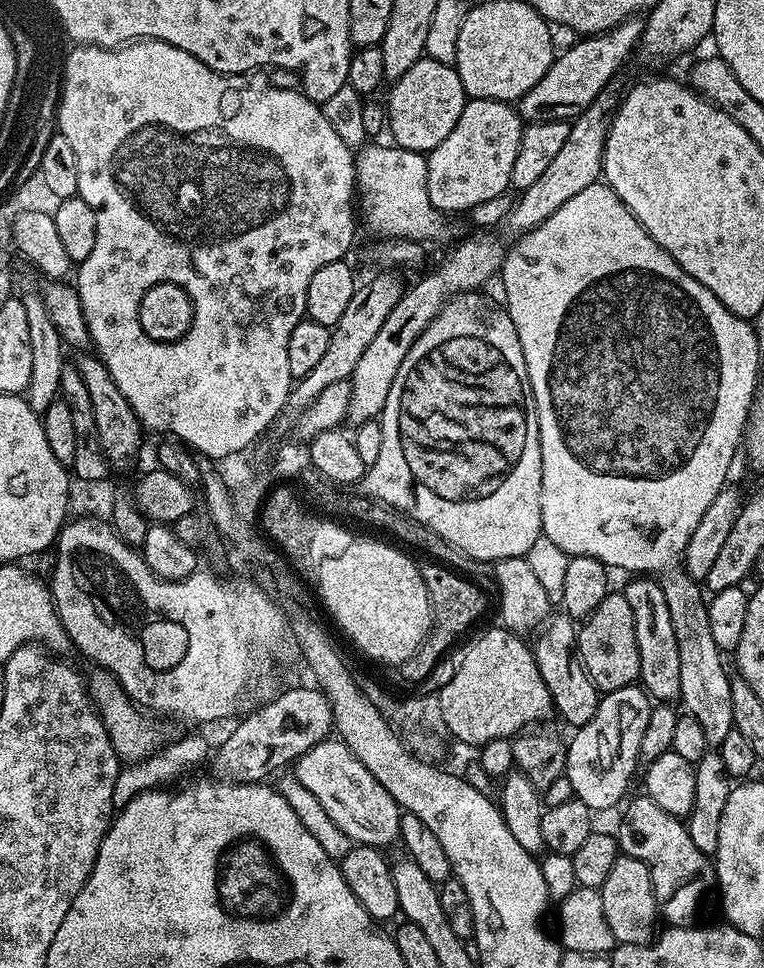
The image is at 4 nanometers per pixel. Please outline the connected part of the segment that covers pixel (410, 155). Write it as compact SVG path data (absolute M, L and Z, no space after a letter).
M395 146L367 148L355 157L356 187L359 207L360 204L364 207L363 223L364 220L368 223L369 230L376 235L374 237L421 242L442 239L448 232L449 217L430 202L426 190L428 166L425 153Z

